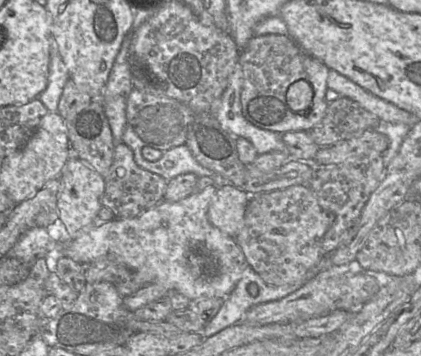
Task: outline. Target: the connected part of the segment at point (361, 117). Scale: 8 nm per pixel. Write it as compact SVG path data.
M340 96L328 103L322 120L309 133L313 141L323 147L353 138L368 129L376 130L379 123L375 114L356 101Z

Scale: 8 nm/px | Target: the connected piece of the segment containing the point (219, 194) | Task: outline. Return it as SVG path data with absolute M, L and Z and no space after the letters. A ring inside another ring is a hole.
M230 183L216 188L209 203L207 218L223 234L235 238L241 229L250 196Z

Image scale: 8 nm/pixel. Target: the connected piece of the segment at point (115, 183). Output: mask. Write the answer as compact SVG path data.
M116 142L110 172L105 179L101 204L109 208L115 218L133 218L151 209L164 197L167 181L158 174L140 168L134 161L132 150L123 142Z

